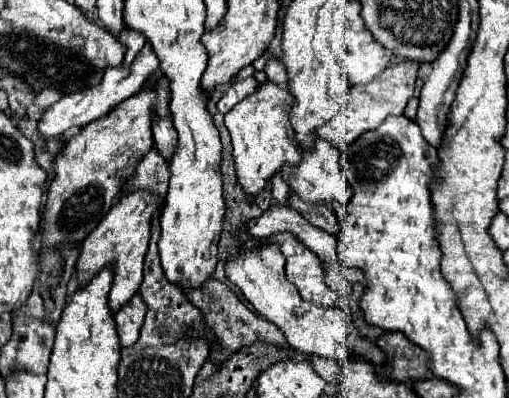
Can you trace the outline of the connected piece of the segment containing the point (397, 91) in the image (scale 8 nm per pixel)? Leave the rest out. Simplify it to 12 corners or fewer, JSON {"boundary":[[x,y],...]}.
{"boundary":[[403,59],[347,91],[317,137],[340,152],[403,115],[419,63]]}

